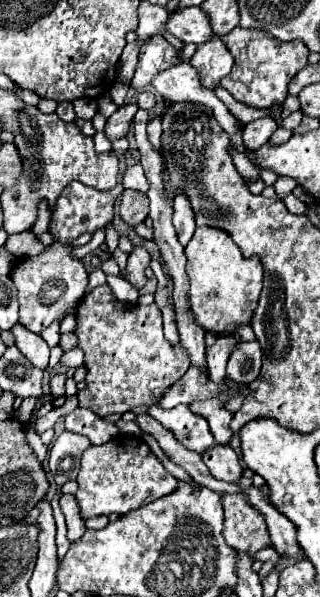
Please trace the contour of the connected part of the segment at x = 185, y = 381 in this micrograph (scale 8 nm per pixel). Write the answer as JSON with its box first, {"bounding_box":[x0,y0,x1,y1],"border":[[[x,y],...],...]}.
{"bounding_box":[154,368,218,408],"border":[[[188,368],[188,372],[172,384],[154,404],[160,408],[174,408],[178,404],[192,404],[202,396],[216,396],[218,386],[210,380],[206,372],[198,372],[198,368]]]}

